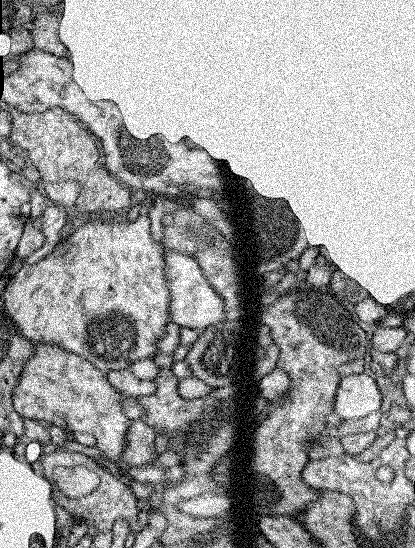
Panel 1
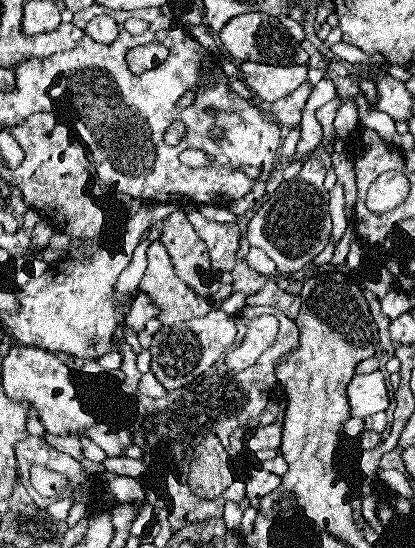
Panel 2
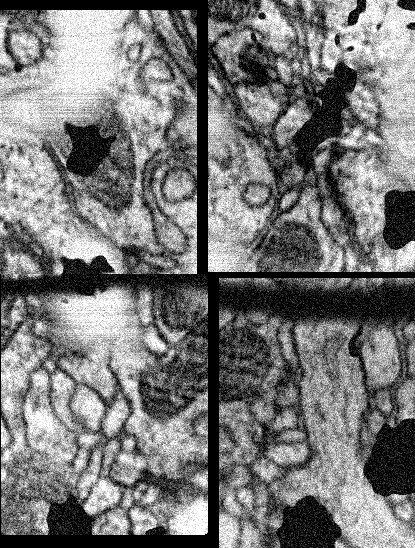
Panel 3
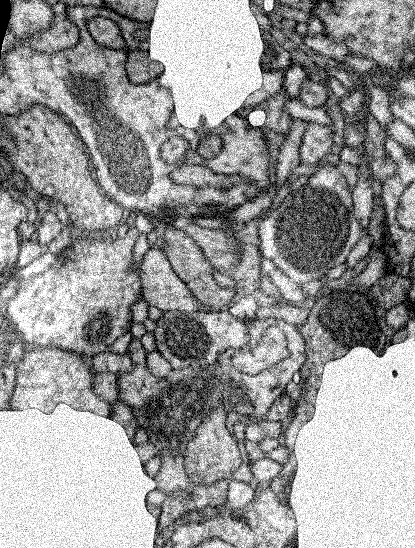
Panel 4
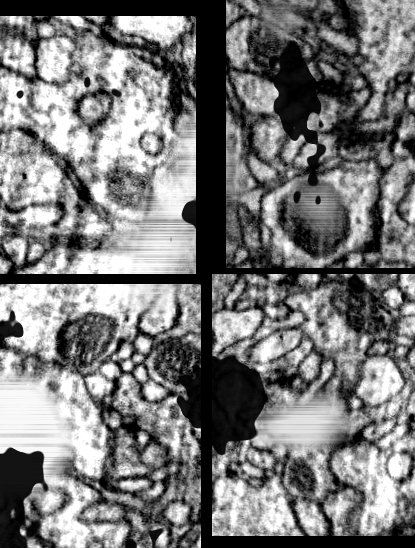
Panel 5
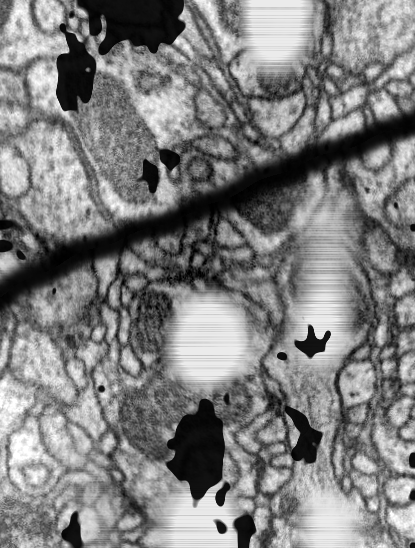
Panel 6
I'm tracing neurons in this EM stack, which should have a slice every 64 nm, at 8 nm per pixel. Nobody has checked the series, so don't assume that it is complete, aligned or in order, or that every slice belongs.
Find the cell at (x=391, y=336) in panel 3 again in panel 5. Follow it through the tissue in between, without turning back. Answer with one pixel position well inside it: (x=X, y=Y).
(x=379, y=381)

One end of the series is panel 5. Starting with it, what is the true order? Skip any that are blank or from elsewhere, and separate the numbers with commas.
5, 1, 4, 2, 6, 3

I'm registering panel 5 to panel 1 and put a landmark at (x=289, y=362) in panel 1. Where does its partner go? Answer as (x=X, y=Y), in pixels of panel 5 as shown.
(x=320, y=348)

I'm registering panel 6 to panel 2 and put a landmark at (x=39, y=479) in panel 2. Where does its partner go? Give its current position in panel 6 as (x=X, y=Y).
(x=31, y=471)

